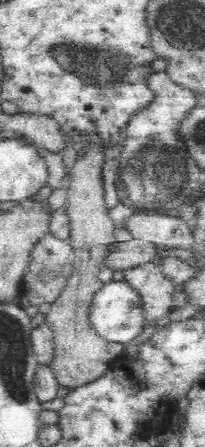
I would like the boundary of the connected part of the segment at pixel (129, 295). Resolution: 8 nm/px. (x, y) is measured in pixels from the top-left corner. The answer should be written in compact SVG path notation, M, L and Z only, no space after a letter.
M110 281L102 285L102 288L94 295L87 323L98 336L116 343L128 343L132 341L144 328L142 324L142 299L126 281Z

